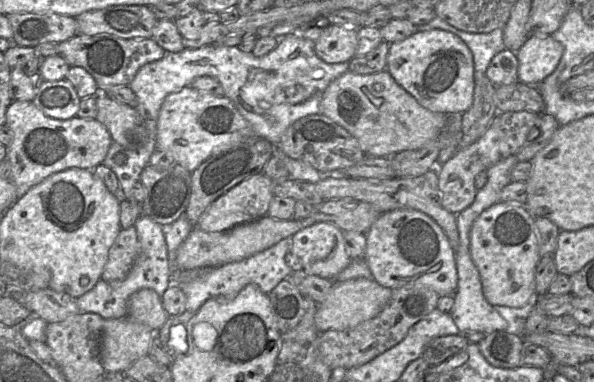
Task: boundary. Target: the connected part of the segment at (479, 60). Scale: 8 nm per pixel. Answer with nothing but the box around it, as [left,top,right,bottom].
[417,16,506,80]

